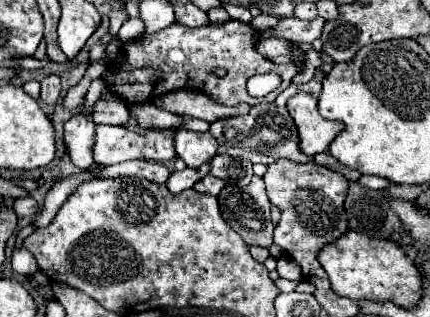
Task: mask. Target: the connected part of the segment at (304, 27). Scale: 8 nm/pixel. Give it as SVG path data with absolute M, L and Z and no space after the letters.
M289 17L289 19L279 21L279 25L275 27L275 33L283 39L297 43L297 45L311 43L313 39L317 39L321 35L323 23L325 21L321 17L315 17L313 21L301 21L297 17Z

